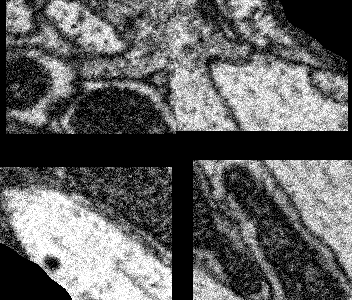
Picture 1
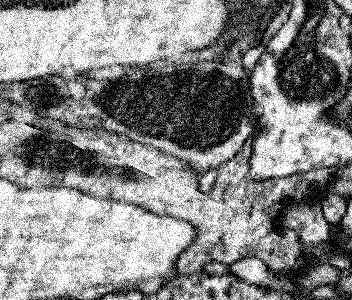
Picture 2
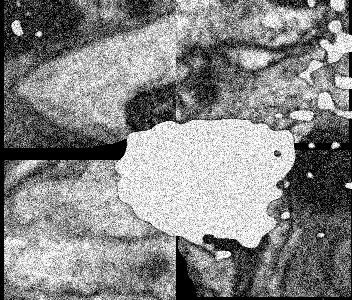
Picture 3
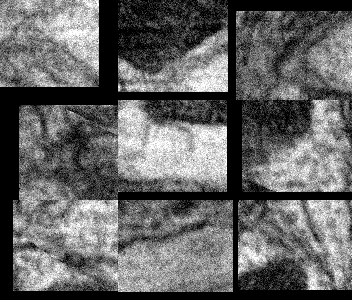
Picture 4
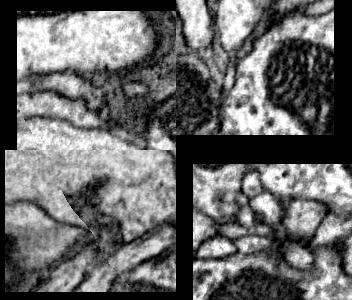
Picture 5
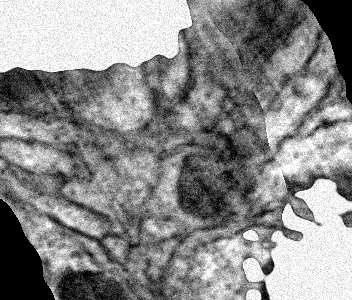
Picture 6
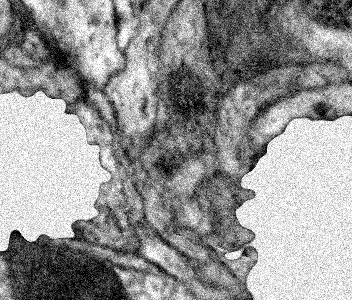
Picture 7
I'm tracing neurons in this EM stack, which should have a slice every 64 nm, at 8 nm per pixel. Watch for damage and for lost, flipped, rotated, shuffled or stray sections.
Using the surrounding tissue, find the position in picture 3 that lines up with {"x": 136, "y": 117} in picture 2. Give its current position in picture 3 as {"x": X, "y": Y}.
{"x": 44, "y": 5}

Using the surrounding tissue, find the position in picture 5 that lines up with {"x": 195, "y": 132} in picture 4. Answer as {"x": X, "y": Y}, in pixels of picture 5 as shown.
{"x": 50, "y": 25}

